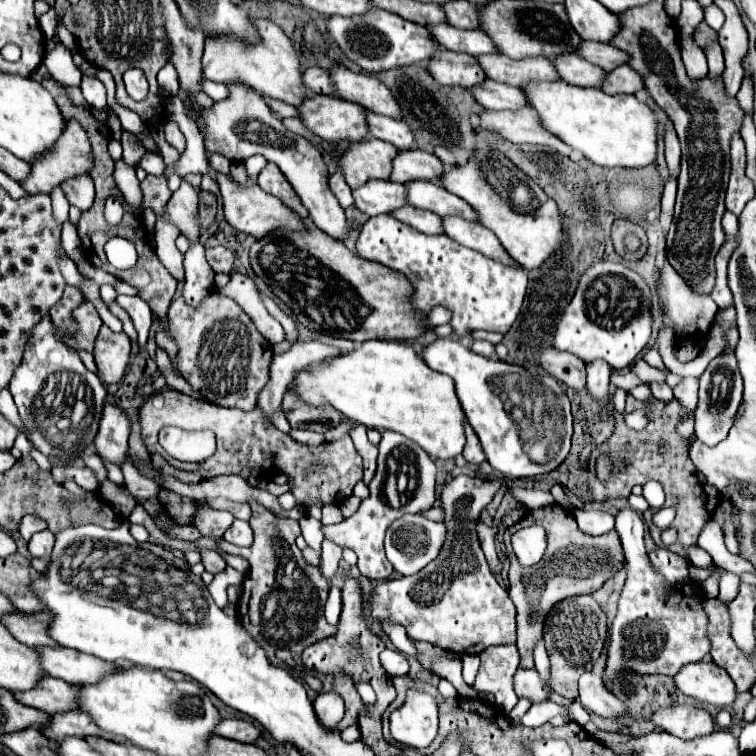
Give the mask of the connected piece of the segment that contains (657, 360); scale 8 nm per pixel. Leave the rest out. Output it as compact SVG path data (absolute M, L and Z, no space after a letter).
M655 345L651 349L649 349L645 354L643 359L651 366L656 368L660 368L664 370L664 363L662 357L658 351L658 345Z

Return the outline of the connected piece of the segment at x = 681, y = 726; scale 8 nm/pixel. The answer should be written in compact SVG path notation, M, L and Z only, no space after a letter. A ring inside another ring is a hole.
M687 703L657 709L653 715L649 715L647 721L653 723L657 729L667 731L681 739L705 737L717 731L715 717L707 709Z

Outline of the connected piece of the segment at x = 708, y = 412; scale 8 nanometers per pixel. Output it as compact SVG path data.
M729 351L715 357L701 375L699 383L699 405L695 411L695 435L699 441L703 441L705 445L717 445L727 437L731 429L731 419L743 401L741 395L743 395L743 379L737 367L735 353Z

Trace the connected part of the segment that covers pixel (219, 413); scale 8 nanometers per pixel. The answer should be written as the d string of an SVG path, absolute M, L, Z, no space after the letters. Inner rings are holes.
M167 389L151 395L139 407L139 423L141 423L141 439L149 453L161 453L173 467L199 471L205 479L215 475L240 475L245 480L252 470L263 473L285 473L291 477L291 491L297 497L299 507L307 507L307 499L313 499L317 505L339 503L351 495L357 481L363 479L363 463L351 441L351 437L343 437L339 441L321 443L319 447L307 447L293 440L290 435L275 429L275 425L263 425L263 411L255 407L253 411L241 409L225 409L207 401L197 401L185 393L175 389ZM175 425L181 429L213 429L217 437L217 451L203 463L181 463L169 459L165 449L157 441L159 427Z

